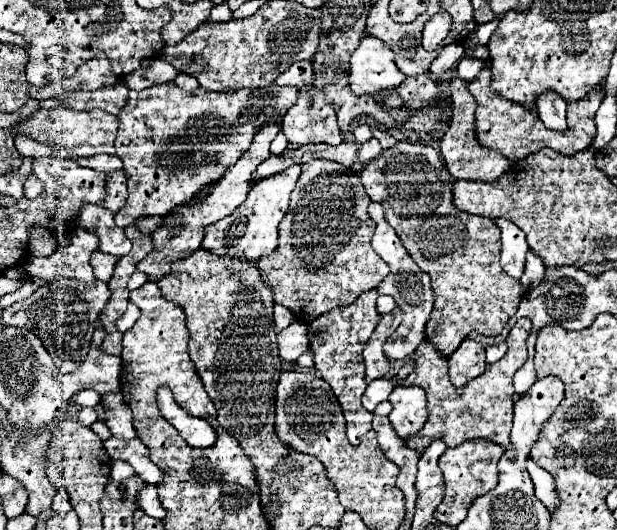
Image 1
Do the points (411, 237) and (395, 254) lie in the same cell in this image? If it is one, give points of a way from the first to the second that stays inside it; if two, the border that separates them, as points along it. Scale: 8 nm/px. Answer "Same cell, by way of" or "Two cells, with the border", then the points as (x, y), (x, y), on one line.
Two cells, with the border (388, 222), (395, 229), (403, 246), (409, 251), (411, 258), (413, 258), (420, 269)

